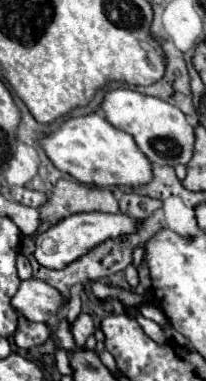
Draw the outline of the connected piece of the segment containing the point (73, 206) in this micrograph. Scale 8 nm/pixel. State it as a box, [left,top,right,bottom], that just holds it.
[39,180,119,226]

